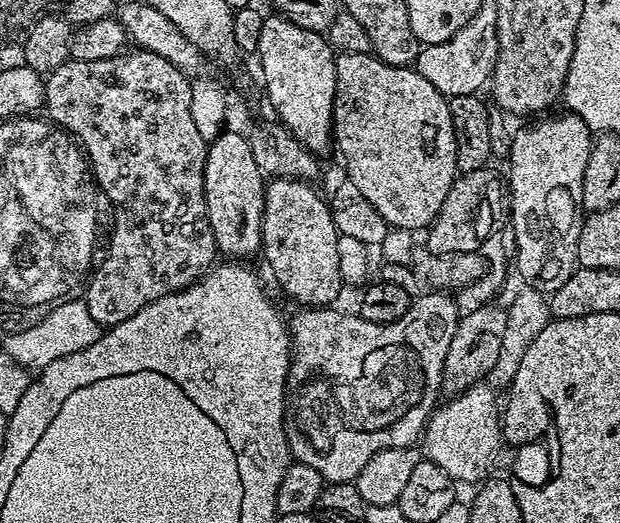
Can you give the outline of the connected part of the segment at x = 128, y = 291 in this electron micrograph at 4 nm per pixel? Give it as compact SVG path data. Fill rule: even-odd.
M139 48L106 60L69 60L47 75L44 83L47 117L83 147L97 187L115 207L108 257L95 267L86 286L90 316L94 316L101 328L122 324L122 320L130 320L146 304L154 304L162 296L200 281L217 261L216 241L204 199L208 142L198 132L191 115L191 88L189 77L169 60Z

